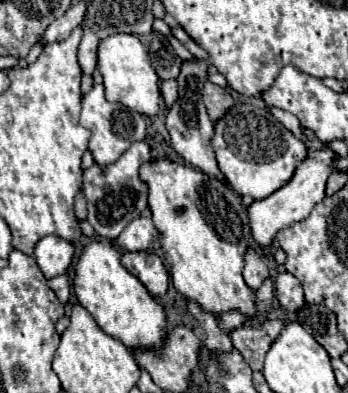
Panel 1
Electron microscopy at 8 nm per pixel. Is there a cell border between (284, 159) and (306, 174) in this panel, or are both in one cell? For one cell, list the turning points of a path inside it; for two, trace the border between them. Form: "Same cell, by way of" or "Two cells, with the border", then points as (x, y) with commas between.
Two cells, with the border (254, 200), (267, 198), (276, 190), (282, 188), (282, 186), (285, 186), (292, 179), (297, 167), (306, 160), (309, 151)

